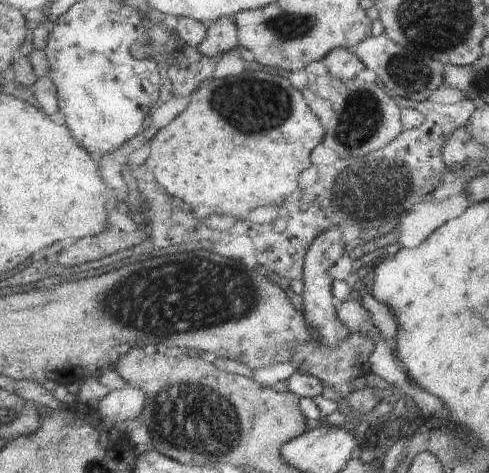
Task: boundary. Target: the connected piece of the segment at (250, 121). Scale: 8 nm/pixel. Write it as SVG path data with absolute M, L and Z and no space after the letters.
M245 71L243 74L224 79L212 77L197 90L194 90L191 93L191 98L189 108L181 116L177 116L167 128L159 129L159 134L151 142L151 156L145 164L149 170L153 171L156 182L163 186L171 197L181 198L182 201L187 202L187 205L191 206L193 212L197 214L197 218L207 218L211 215L225 216L227 214L227 216L233 216L237 220L247 220L249 212L255 210L255 208L269 206L269 204L279 204L280 207L285 198L299 188L299 182L297 181L299 180L299 174L313 166L312 152L316 146L319 146L325 140L323 123L317 118L315 111L311 110L311 106L307 104L302 91L293 88L289 80L289 74L277 76L277 74L271 74L271 72Z

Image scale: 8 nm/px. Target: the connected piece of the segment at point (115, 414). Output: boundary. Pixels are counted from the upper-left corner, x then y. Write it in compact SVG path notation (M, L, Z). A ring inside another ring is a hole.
M126 385L117 391L111 391L107 398L99 402L96 411L107 427L121 420L135 420L143 415L147 394L143 388Z

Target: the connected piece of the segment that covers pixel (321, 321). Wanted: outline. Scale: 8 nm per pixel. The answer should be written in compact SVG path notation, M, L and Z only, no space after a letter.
M330 228L325 230L319 238L315 238L315 242L311 244L311 248L307 252L304 264L303 316L305 316L307 324L315 330L313 332L315 342L321 342L321 346L327 346L328 349L345 345L351 332L337 316L338 301L333 296L334 280L329 274L331 266L335 266L343 254L346 254L345 244L343 244L343 228Z

